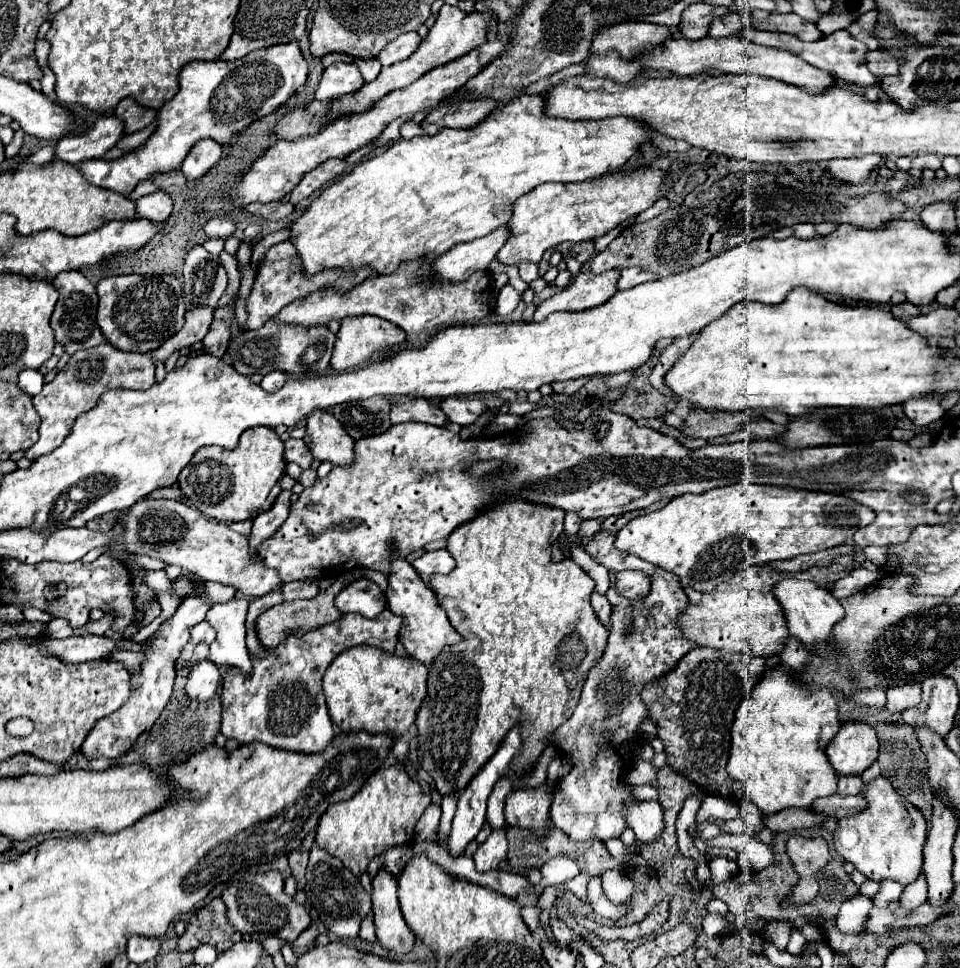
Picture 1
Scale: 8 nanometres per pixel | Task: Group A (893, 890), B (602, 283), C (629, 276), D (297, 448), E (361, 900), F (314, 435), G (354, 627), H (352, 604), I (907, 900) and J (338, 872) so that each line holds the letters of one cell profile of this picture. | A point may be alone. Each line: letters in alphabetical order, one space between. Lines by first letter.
A
B
C
D
E J
F
G
H
I

